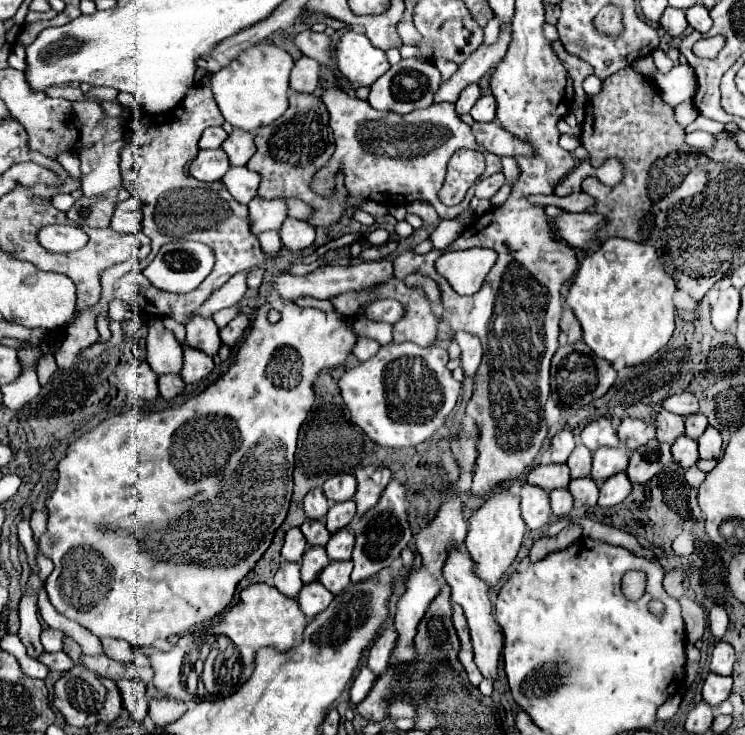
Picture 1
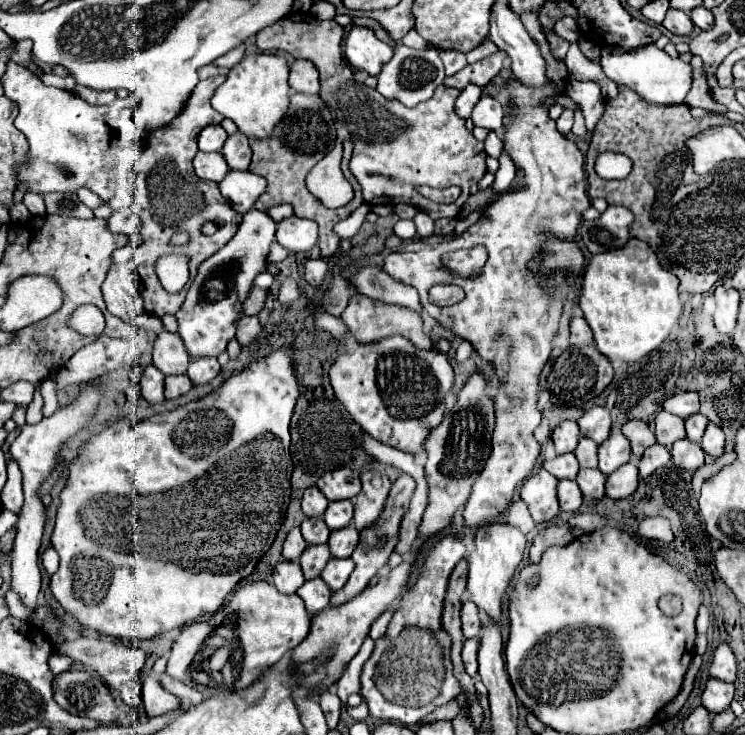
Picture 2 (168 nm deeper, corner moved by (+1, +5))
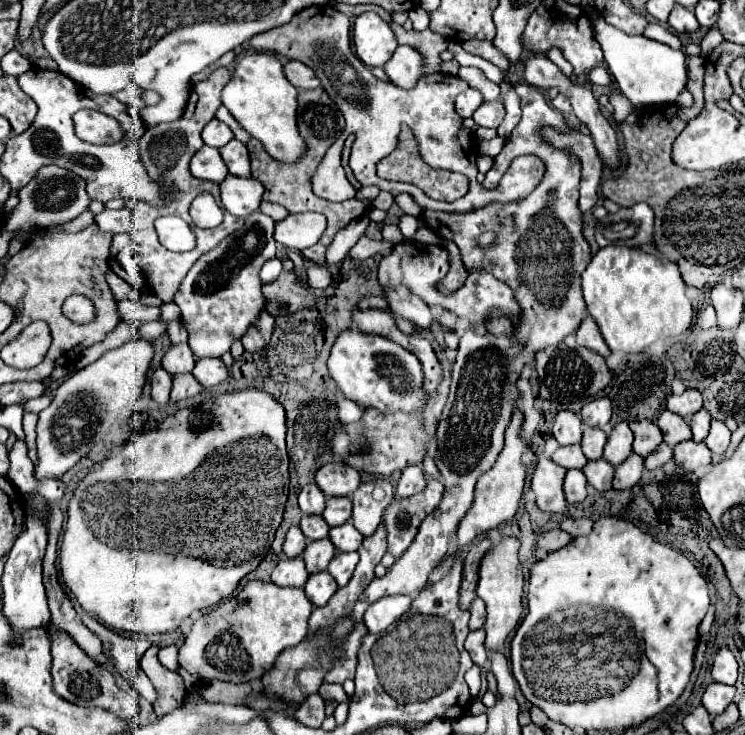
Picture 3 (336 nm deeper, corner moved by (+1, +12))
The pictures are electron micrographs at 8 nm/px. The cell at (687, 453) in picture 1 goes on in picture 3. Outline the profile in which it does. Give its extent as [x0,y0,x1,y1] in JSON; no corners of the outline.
[674,440,712,472]

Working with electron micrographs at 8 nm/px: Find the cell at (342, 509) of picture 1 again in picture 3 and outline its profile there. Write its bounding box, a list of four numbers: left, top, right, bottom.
[322,498,352,526]

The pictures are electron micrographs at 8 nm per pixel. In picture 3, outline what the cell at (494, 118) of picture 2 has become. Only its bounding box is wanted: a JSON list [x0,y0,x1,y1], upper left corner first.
[474,100,504,128]

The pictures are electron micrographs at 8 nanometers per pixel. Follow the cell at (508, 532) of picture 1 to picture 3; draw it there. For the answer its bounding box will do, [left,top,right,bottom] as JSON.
[476,538,524,652]

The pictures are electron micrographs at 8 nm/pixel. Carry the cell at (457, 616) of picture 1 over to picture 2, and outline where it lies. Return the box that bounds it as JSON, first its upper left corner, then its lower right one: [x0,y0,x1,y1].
[462,601,480,639]

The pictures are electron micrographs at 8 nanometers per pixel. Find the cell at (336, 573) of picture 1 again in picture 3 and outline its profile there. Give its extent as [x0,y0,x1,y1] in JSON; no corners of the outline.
[328,552,358,586]

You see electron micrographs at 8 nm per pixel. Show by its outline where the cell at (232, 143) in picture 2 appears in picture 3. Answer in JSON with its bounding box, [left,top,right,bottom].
[220,140,250,176]

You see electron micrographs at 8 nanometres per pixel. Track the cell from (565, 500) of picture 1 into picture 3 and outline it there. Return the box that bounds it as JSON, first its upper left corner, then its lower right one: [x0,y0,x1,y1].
[564,470,586,504]

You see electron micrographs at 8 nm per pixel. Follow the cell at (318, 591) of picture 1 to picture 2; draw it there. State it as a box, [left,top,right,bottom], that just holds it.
[296,577,332,615]

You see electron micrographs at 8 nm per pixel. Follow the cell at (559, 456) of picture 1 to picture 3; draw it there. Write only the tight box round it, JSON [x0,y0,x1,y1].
[552,410,582,446]

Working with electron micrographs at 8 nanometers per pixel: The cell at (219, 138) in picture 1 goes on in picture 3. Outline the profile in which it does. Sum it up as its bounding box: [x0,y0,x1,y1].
[202,118,234,148]

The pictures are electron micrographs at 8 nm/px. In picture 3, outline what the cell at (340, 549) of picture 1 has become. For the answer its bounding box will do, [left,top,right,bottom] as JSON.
[330,524,364,552]

